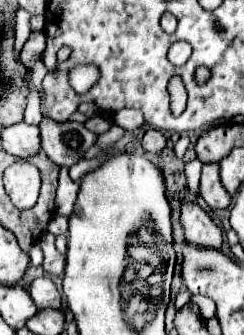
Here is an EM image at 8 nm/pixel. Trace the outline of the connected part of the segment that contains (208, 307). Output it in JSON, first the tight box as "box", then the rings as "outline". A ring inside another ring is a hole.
{"box":[190,295,216,319],"outline":[[[192,295],[192,297],[190,297],[190,303],[192,303],[192,305],[196,305],[196,307],[200,309],[200,313],[202,313],[202,317],[204,317],[204,319],[214,317],[216,307],[214,307],[214,301],[212,301],[212,299],[202,297],[202,295]]]}

